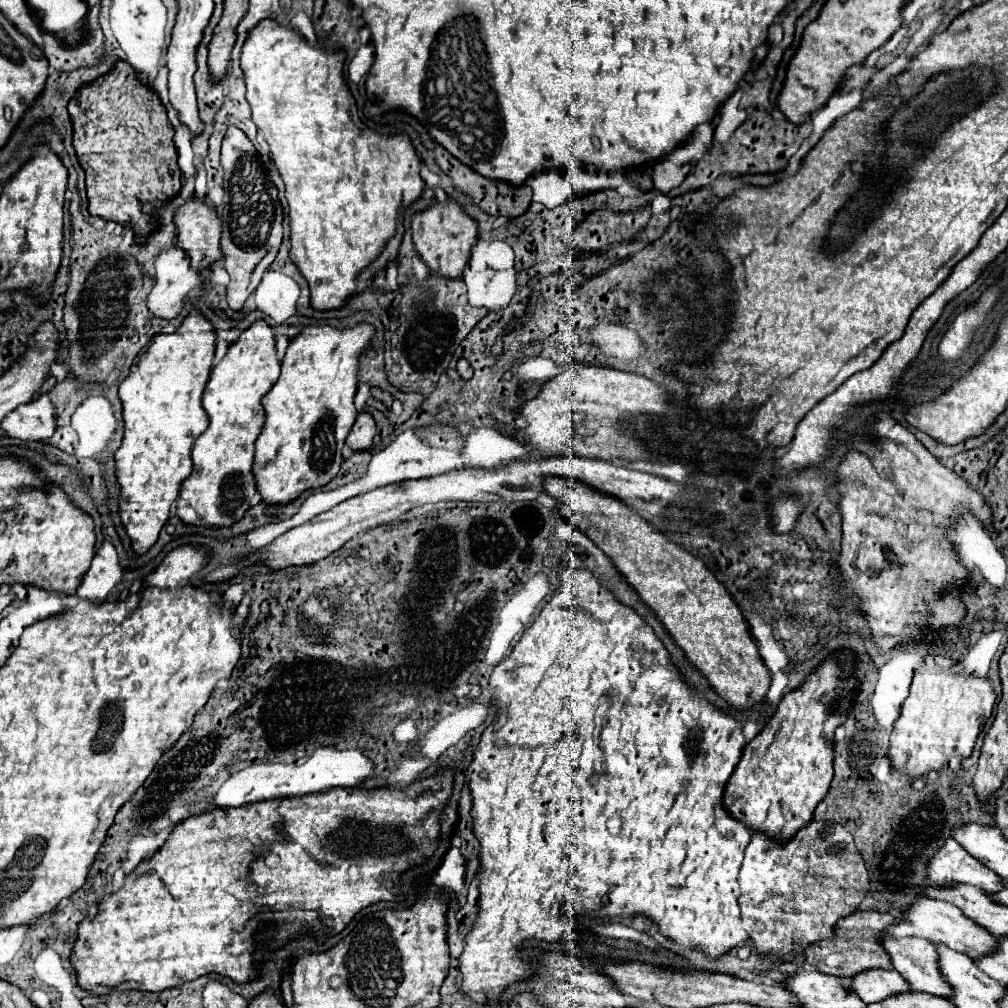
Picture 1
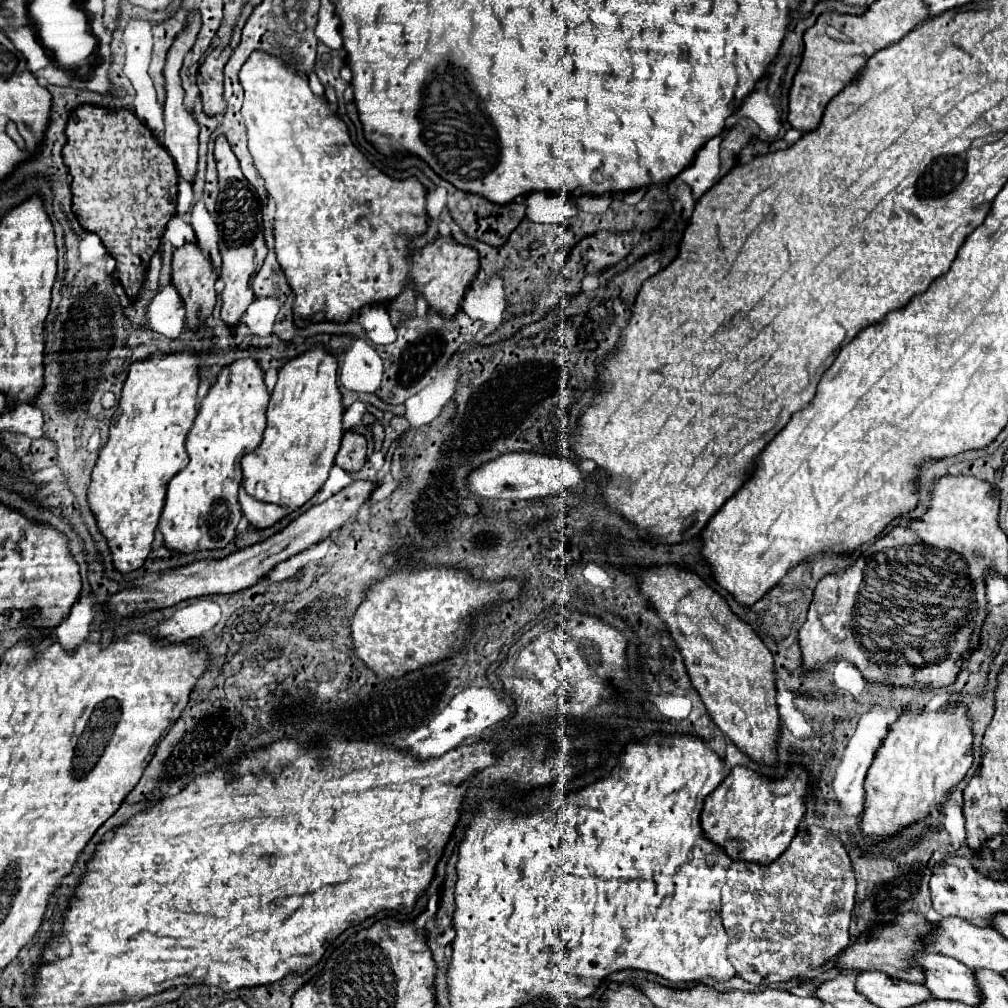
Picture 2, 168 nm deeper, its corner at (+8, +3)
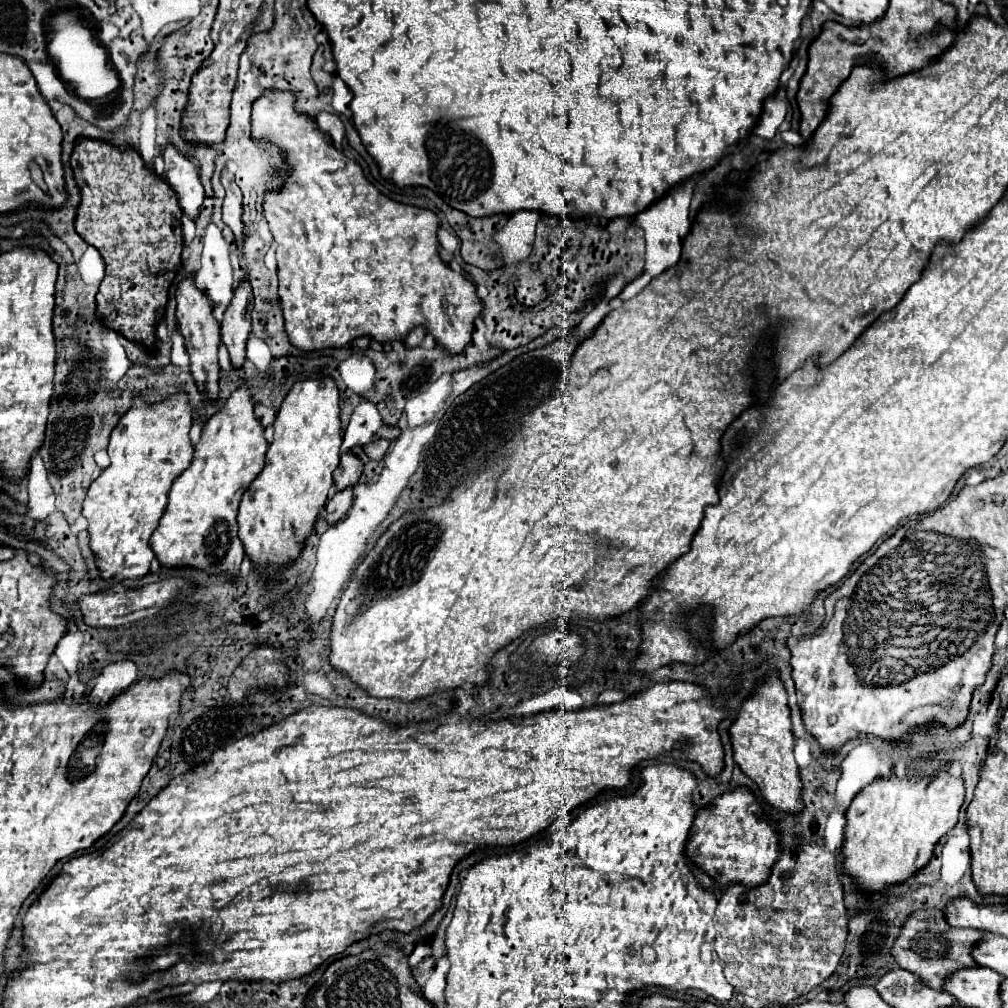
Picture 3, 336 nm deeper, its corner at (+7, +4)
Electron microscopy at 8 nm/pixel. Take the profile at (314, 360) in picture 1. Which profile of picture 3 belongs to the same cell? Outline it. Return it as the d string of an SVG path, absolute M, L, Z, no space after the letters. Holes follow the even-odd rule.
M331 376L307 378L295 382L289 394L283 398L281 408L273 422L273 442L265 454L265 466L251 482L247 496L239 504L239 538L245 546L245 552L257 566L281 566L295 560L303 548L305 538L313 530L313 522L319 514L319 508L327 500L327 492L333 484L333 470L339 464L339 448L343 442L341 420L339 420L339 390Z

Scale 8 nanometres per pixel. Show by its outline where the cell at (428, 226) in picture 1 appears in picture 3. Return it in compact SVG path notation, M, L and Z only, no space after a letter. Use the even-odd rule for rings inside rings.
M265 90L255 102L253 102L253 110L251 110L251 136L253 142L257 146L275 146L289 172L285 174L285 180L281 184L279 190L273 192L265 192L265 200L263 200L263 210L265 210L265 218L269 222L271 234L277 242L277 264L279 264L279 296L281 296L281 308L283 308L283 316L285 316L285 330L289 334L289 340L293 346L297 346L299 350L311 352L311 350L321 350L321 348L335 348L335 346L349 346L357 336L371 336L377 342L391 342L391 340L403 340L407 336L407 332L415 326L425 326L427 332L431 332L435 336L435 340L445 346L449 352L461 352L461 348L465 348L471 342L471 332L473 332L473 322L475 318L481 314L483 310L483 302L477 296L475 284L467 274L459 274L455 270L451 270L449 264L445 264L439 258L437 252L437 226L439 226L439 218L435 216L435 212L431 212L429 208L417 208L413 204L401 204L395 202L391 198L387 198L385 194L381 194L363 174L363 168L355 162L349 160L341 150L337 150L333 146L333 142L327 138L327 134L317 126L317 122L303 112L297 112L295 108L297 104L297 92L287 92L287 90Z

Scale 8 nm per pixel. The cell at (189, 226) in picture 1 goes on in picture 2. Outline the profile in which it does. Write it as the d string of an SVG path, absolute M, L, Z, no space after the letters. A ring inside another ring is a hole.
M186 243L184 247L174 251L174 261L172 261L172 285L176 287L180 299L184 301L186 309L186 327L188 329L200 329L204 321L210 317L214 305L216 305L216 293L214 293L214 283L216 283L216 269L214 265L204 257L202 249L196 243Z

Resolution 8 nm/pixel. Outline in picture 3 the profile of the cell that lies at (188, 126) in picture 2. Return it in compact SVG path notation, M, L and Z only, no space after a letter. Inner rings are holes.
M173 142L165 144L163 160L165 160L163 176L177 192L179 206L191 218L197 218L199 206L203 204L203 198L205 198L203 184L199 180L199 168L195 166L193 160L189 160L185 154L181 154Z

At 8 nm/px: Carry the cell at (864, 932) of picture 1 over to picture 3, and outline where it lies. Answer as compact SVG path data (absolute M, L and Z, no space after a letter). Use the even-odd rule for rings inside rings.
M917 910L903 924L901 934L891 948L891 956L903 970L919 976L927 986L941 990L951 970L961 966L975 966L971 958L971 946L977 942L977 938L981 938L979 930L949 926L941 910Z

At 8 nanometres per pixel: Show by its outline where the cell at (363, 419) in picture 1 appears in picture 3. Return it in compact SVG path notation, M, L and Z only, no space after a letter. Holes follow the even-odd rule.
M353 452L341 454L341 462L339 462L337 470L333 472L337 488L343 490L347 486L355 486L359 476L361 476L361 472L363 472L363 462Z

